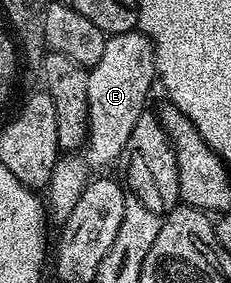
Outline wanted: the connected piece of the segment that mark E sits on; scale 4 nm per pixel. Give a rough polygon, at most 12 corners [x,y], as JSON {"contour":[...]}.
{"contour":[[109,35],[88,70],[81,153],[52,168],[48,218],[63,224],[91,181],[117,163],[156,86],[154,45]]}

